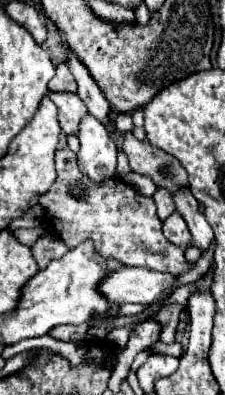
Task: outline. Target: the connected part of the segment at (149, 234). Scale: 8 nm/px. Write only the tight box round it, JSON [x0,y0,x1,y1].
[40,148,194,274]

